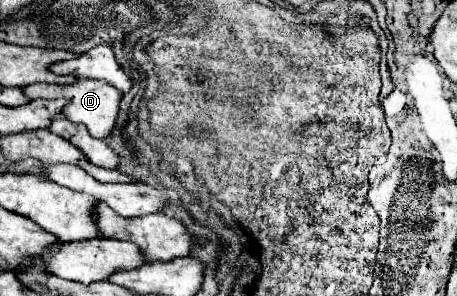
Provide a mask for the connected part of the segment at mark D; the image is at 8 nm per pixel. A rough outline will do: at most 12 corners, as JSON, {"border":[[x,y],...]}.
{"border":[[103,80],[29,84],[33,98],[67,98],[63,118],[105,140],[121,92]]}

